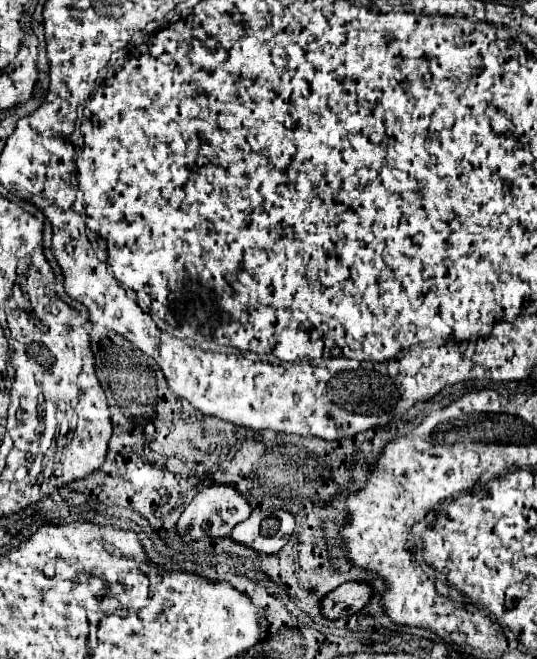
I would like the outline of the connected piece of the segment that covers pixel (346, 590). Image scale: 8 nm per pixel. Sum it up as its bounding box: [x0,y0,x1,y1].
[320,581,372,619]

